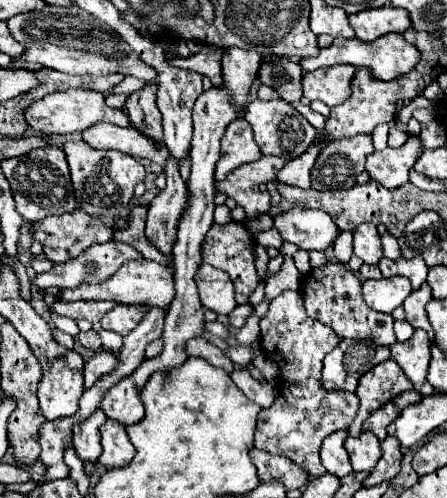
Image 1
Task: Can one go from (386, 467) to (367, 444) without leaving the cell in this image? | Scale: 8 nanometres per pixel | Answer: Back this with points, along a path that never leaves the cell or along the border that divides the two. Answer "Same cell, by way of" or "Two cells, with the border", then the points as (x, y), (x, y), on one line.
Two cells, with the border (366, 475), (373, 471), (373, 468), (375, 468), (377, 462), (379, 462), (379, 460), (381, 459), (382, 450), (380, 441)

